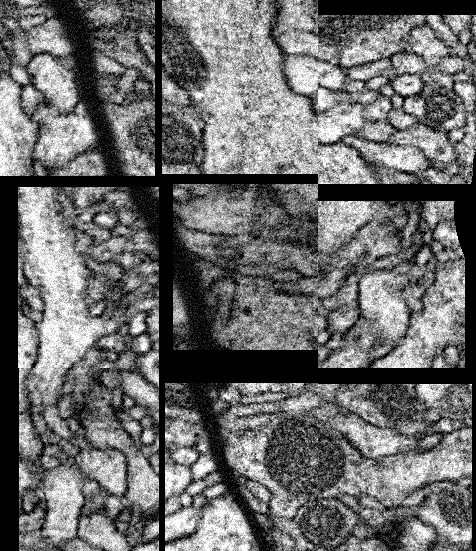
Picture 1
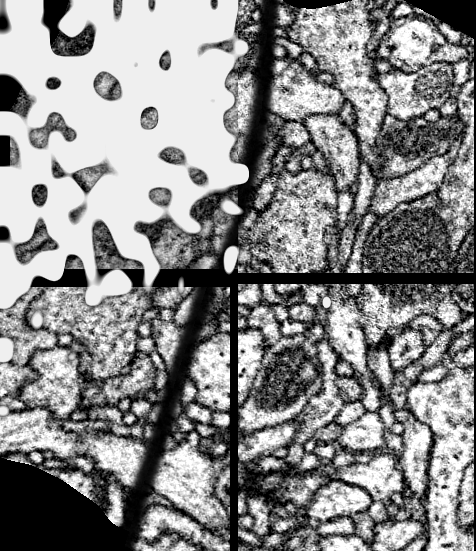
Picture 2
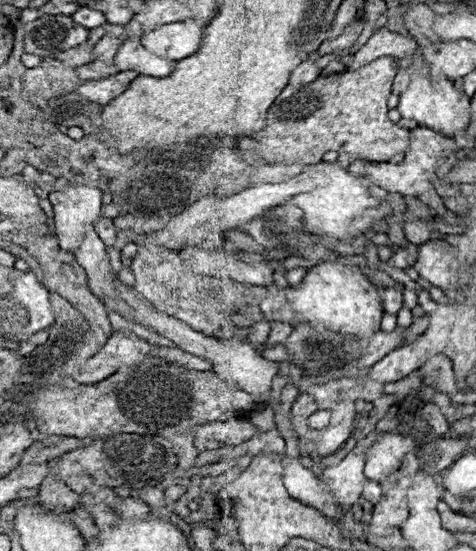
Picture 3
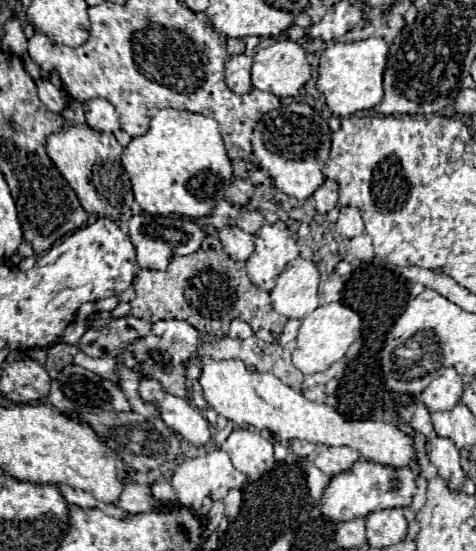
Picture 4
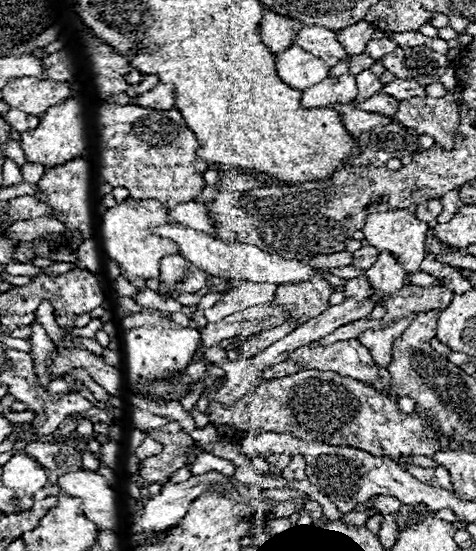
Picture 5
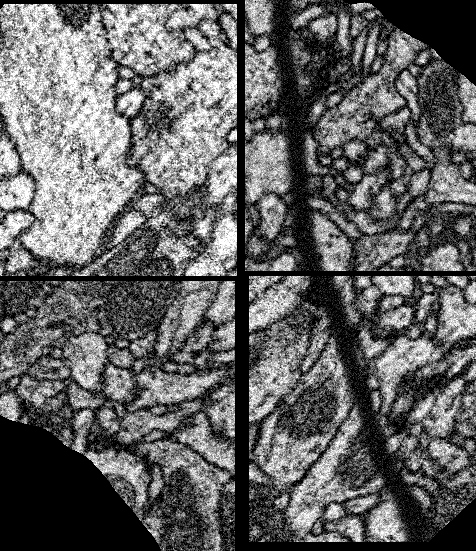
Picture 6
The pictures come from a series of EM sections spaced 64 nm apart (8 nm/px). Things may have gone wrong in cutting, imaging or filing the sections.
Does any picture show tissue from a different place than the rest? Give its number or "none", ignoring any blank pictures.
4

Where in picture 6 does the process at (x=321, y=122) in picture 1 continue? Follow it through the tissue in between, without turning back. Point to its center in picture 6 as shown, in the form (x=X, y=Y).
(x=2, y=238)

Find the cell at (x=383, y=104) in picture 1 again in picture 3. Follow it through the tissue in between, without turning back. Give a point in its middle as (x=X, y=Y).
(x=105, y=49)

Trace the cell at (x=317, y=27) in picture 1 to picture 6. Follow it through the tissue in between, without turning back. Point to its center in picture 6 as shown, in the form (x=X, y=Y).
(x=2, y=160)

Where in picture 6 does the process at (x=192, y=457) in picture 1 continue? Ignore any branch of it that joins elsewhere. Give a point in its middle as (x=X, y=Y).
(x=388, y=304)

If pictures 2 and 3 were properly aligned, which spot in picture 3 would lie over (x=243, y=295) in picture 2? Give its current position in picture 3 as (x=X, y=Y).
(x=263, y=268)

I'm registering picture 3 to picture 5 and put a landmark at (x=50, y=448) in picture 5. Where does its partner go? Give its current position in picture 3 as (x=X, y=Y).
(x=445, y=446)

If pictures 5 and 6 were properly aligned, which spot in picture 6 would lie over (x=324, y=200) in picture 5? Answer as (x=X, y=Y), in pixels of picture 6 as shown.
(x=96, y=289)

